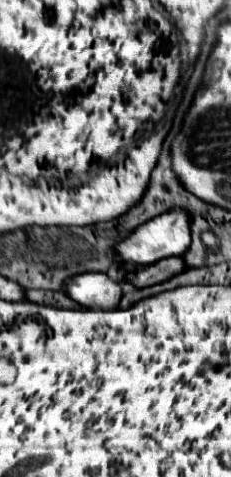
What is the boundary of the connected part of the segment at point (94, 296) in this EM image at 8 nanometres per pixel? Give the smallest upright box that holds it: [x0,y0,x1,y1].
[63,273,121,309]

